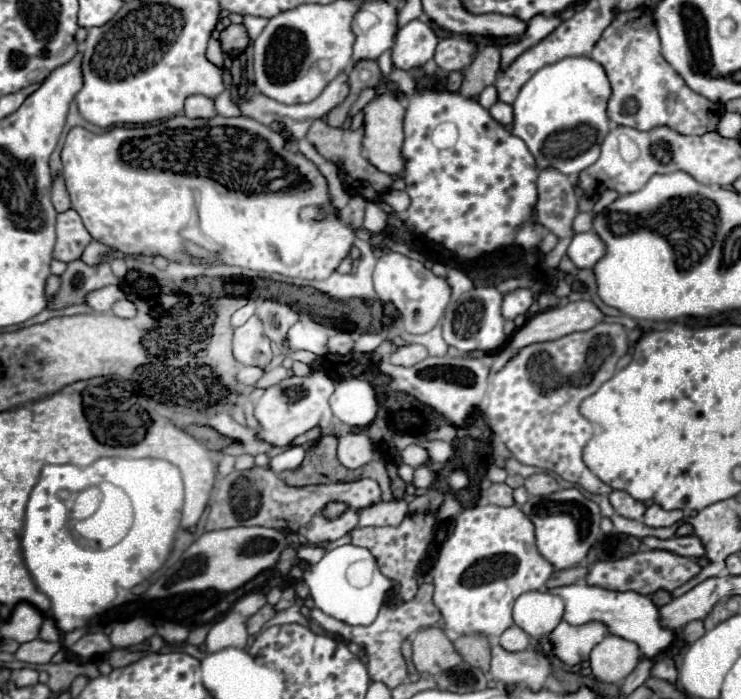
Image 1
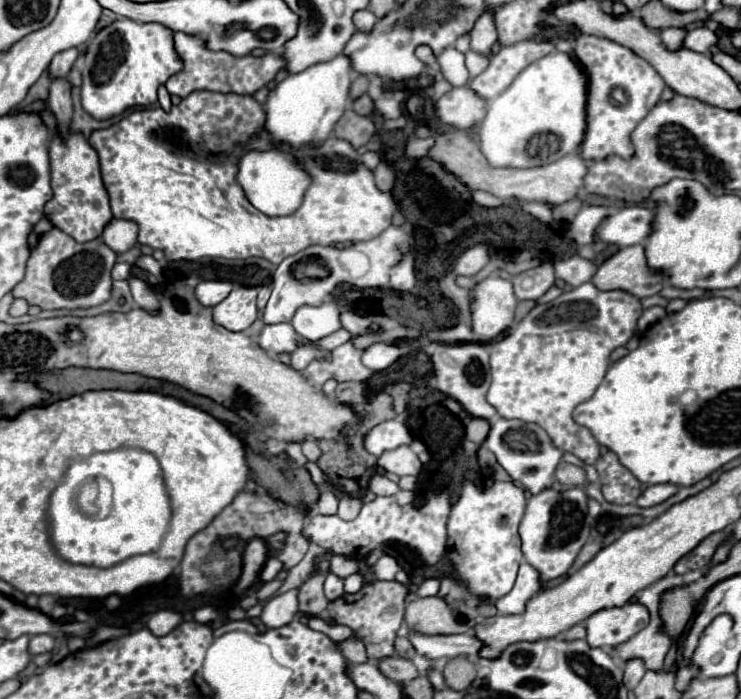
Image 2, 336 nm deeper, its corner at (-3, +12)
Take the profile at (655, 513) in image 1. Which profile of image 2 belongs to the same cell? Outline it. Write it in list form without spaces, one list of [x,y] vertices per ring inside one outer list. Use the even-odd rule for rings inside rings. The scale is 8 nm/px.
[[[656,484],[656,486],[648,486],[644,488],[644,492],[638,496],[636,504],[640,508],[650,508],[656,504],[662,504],[664,500],[668,500],[670,496],[674,496],[678,492],[676,484]]]

